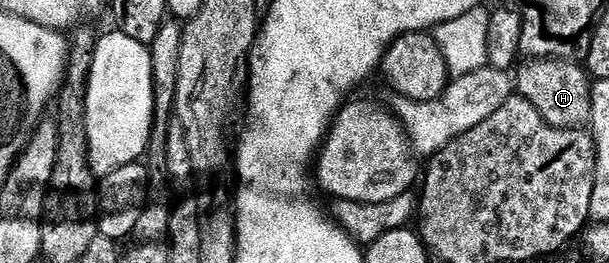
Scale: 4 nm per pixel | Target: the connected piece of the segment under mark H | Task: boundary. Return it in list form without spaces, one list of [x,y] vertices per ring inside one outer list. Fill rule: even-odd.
[[[537,60],[534,64],[523,64],[515,72],[516,91],[524,100],[531,102],[539,114],[543,114],[548,124],[556,128],[581,128],[590,123],[593,115],[593,90],[591,77],[582,65],[580,68],[565,60]]]

